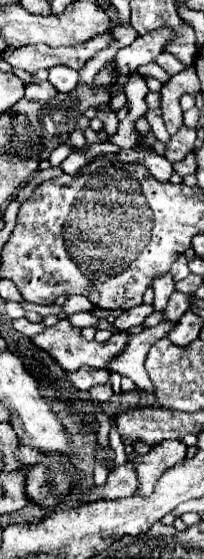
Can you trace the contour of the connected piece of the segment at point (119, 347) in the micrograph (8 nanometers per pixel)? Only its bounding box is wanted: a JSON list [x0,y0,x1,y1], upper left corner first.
[30,320,128,372]

